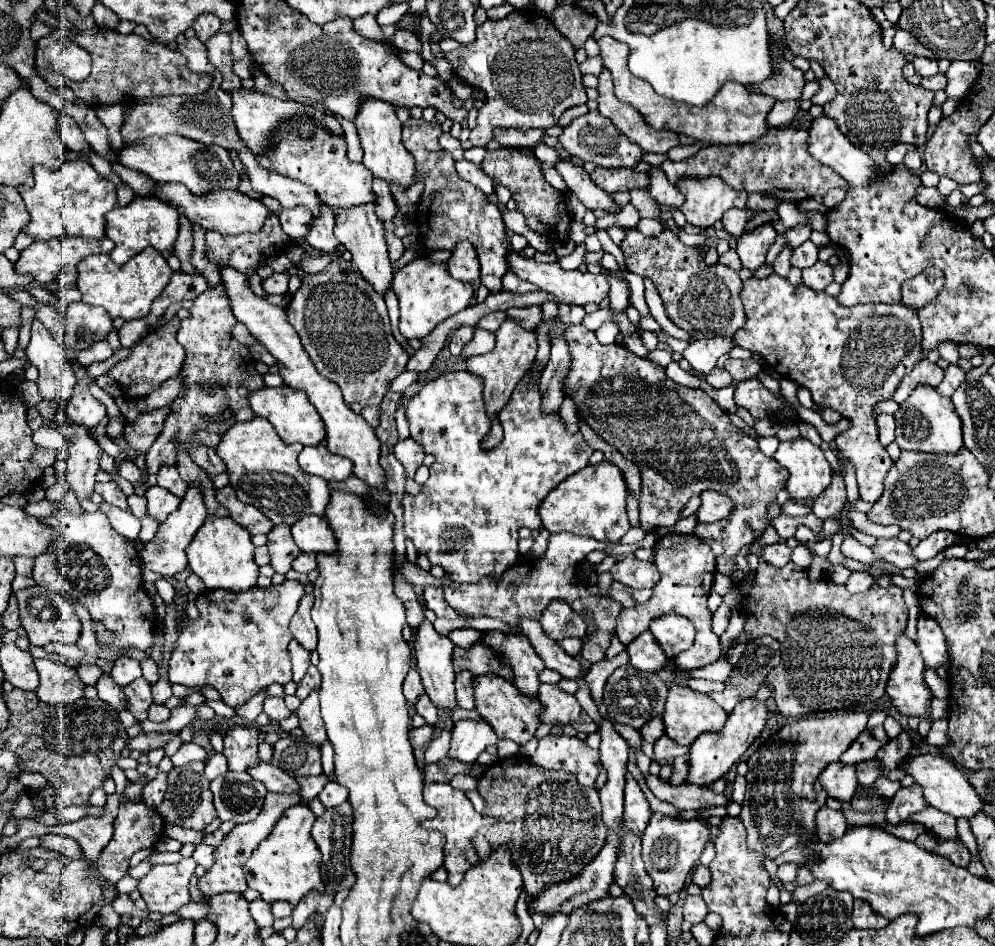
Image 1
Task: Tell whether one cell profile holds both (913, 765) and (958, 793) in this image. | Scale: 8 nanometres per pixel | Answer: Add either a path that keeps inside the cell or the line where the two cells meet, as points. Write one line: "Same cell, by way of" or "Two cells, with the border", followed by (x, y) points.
Same cell, by way of (927, 772)

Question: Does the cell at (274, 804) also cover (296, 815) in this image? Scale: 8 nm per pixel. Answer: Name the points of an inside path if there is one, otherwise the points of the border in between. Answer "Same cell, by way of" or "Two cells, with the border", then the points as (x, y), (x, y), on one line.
Two cells, with the border (251, 854), (271, 834), (275, 824), (281, 819), (283, 812), (287, 808), (291, 808), (291, 806), (301, 802)

